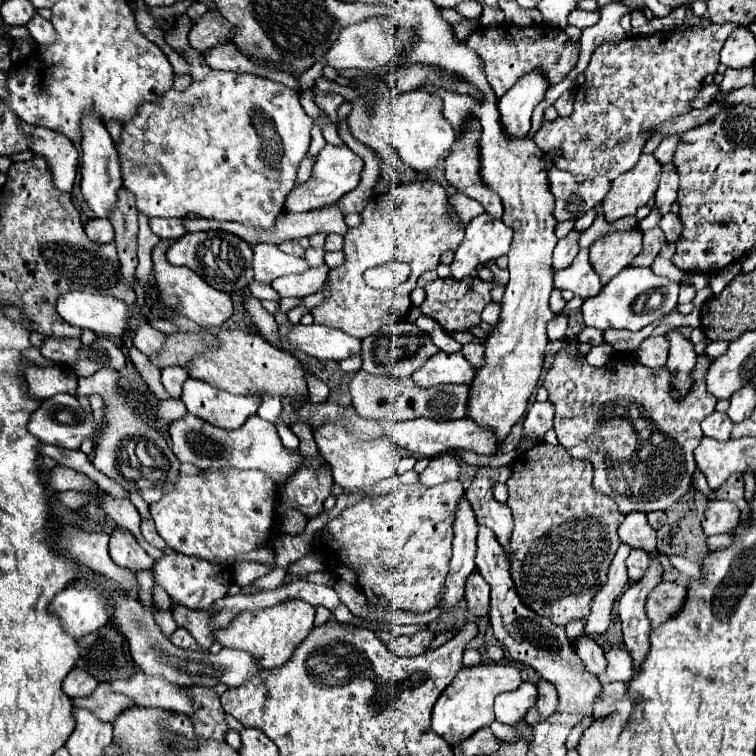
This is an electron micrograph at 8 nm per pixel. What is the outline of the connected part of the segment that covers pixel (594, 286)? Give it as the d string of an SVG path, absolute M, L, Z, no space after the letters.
M580 249L576 259L568 269L562 269L562 273L554 275L554 287L556 289L570 289L574 295L580 297L594 297L602 291L602 279L596 273L596 269L588 261L588 249Z

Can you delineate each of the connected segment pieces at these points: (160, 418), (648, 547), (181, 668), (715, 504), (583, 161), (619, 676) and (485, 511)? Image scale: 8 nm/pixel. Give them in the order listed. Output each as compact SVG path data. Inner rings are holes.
M168 399L168 401L162 401L158 405L158 413L156 413L156 427L160 431L166 431L168 425L172 423L172 419L180 419L186 415L186 407L180 399Z
M632 511L632 513L625 516L622 525L620 525L620 539L624 543L628 543L630 547L636 547L636 549L642 547L646 553L658 557L664 573L674 569L674 565L670 563L668 555L664 555L664 553L660 553L656 549L656 531L648 525L645 513Z
M114 593L114 625L122 629L122 633L128 639L130 645L130 655L136 661L136 665L150 675L162 675L168 681L174 681L176 685L182 687L216 687L216 685L226 685L226 687L240 687L244 685L250 677L258 675L262 667L254 661L254 657L248 651L240 649L222 649L218 655L212 653L196 653L196 651L186 651L176 645L172 645L160 631L160 627L154 621L154 615L140 605L138 599L130 597L118 597Z
M710 501L706 507L706 517L702 521L702 529L706 535L734 533L740 525L740 511L730 501Z
M732 21L706 27L682 23L670 31L596 47L584 71L586 81L576 89L572 115L544 121L534 143L544 153L560 151L562 155L554 157L554 163L562 171L614 181L638 163L646 141L666 119L692 109L704 77L718 71L720 49L736 27Z
M610 649L606 653L606 661L608 661L606 677L610 681L630 681L632 679L634 669L632 669L632 657L630 657L628 651L624 651L624 649Z
M482 467L476 475L476 479L472 481L472 485L466 489L466 499L470 501L476 521L478 525L486 525L494 531L498 543L504 547L506 553L506 561L512 559L512 551L510 551L510 535L514 529L512 523L512 513L506 505L498 503L492 497L492 487L498 481L506 481L512 473L512 467L500 467L500 469L492 469L492 467Z

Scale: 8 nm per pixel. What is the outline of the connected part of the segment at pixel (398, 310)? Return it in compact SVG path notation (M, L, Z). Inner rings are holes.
M416 181L404 183L396 189L376 195L364 207L362 223L354 229L348 229L344 235L344 253L346 263L342 267L330 269L328 277L328 297L314 307L314 323L328 325L350 333L358 339L364 339L376 333L382 325L390 325L396 319L404 319L412 307L410 293L416 287L416 279L430 269L440 265L440 255L444 251L456 249L464 237L462 221L458 213L448 203L446 189L436 181ZM388 261L404 261L412 267L412 275L390 291L378 291L366 285L364 271Z

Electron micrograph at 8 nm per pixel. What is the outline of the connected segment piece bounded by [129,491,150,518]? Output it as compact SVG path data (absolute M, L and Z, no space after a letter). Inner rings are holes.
M130 491L129 499L130 501L132 501L134 506L138 509L141 518L150 517L149 505L142 499L142 497L139 495L138 492Z

